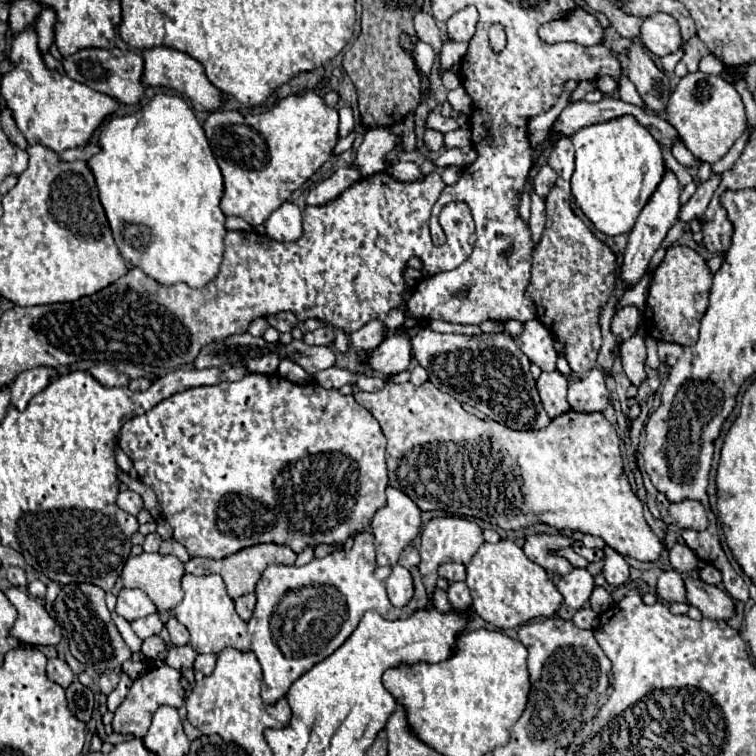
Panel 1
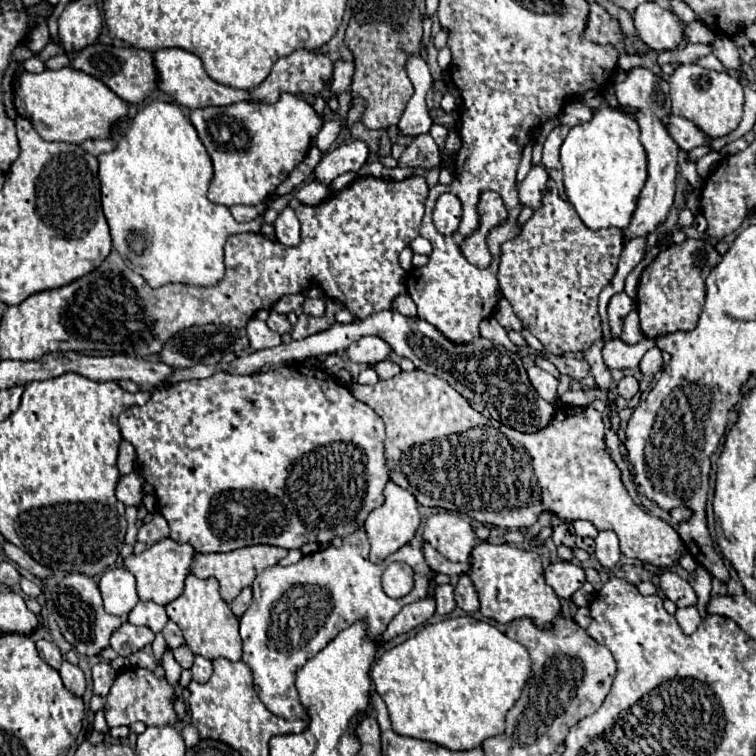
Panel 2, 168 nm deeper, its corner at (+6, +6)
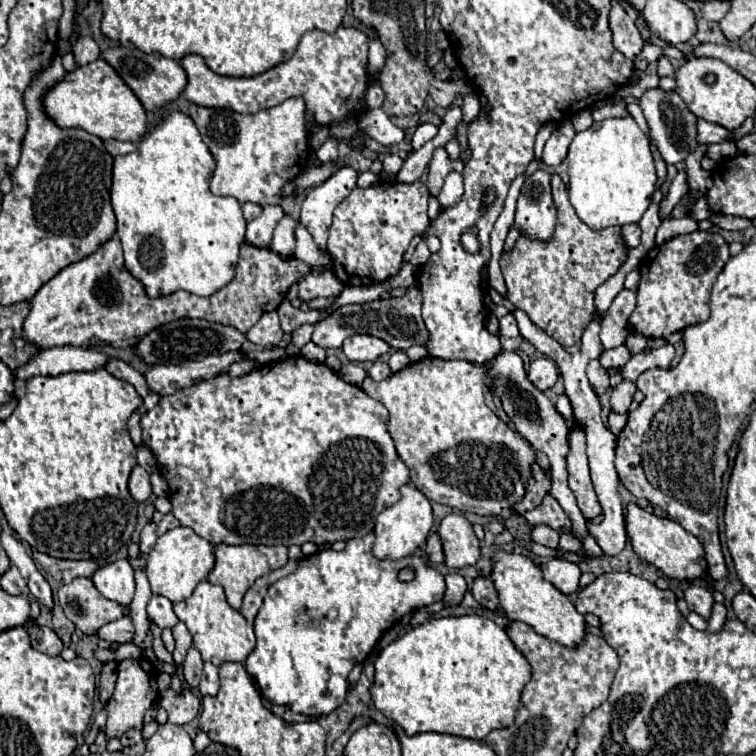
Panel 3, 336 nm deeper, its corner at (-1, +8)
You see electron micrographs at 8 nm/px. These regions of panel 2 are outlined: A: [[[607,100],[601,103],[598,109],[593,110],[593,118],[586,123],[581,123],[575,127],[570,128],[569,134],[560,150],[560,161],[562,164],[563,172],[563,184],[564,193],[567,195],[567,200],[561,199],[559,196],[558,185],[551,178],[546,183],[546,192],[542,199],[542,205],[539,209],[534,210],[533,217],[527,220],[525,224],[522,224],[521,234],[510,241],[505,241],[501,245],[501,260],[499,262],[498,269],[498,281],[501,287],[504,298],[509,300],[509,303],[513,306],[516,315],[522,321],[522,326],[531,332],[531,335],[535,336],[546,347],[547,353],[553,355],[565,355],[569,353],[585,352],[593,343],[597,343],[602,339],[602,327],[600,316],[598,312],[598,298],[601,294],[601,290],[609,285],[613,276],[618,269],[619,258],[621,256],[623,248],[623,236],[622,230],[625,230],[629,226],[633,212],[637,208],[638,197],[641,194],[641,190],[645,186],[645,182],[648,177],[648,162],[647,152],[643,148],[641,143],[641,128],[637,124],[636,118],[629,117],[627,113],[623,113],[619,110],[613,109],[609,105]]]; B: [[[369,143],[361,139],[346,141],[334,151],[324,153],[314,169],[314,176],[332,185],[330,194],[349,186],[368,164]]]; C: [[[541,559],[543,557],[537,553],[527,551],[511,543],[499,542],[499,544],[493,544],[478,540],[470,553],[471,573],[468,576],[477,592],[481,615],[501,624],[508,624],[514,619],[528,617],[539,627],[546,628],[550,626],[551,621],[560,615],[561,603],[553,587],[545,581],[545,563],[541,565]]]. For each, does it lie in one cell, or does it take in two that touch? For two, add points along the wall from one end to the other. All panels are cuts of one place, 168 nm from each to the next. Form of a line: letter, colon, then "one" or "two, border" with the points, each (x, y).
A: two, border (567, 199), (586, 226), (594, 230), (608, 226), (616, 226), (622, 229)
B: two, border (357, 174), (339, 174), (329, 182)
C: one

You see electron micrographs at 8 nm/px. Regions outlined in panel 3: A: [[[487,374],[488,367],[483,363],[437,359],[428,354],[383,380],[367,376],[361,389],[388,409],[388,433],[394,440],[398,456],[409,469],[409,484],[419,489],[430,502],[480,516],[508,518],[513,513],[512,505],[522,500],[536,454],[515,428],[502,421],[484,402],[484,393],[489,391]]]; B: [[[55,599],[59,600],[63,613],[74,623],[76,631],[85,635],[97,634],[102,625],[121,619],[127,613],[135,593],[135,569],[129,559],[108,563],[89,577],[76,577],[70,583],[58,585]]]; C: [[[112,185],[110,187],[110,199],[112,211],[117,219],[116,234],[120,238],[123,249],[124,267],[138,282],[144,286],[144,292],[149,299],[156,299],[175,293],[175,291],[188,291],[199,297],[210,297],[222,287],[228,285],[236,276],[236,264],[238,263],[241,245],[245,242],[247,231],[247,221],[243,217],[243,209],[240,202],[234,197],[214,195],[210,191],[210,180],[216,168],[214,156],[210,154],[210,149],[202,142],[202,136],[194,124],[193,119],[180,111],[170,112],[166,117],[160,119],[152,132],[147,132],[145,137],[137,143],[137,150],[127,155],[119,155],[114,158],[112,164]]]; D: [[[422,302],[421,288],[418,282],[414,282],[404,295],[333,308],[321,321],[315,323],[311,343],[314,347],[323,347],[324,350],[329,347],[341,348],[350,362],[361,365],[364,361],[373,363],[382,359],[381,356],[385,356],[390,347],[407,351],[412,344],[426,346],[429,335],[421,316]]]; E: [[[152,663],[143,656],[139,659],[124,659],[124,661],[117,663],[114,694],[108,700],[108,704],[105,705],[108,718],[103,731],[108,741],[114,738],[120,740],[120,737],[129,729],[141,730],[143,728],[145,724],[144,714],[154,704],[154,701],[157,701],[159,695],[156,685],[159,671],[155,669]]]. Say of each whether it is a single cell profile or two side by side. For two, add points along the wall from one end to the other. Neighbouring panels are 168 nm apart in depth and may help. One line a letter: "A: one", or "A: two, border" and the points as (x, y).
A: one
B: two, border (89, 578), (107, 598), (115, 600), (126, 609)
C: one
D: two, border (390, 346), (378, 336), (359, 333), (350, 335), (341, 344), (341, 347)
E: one

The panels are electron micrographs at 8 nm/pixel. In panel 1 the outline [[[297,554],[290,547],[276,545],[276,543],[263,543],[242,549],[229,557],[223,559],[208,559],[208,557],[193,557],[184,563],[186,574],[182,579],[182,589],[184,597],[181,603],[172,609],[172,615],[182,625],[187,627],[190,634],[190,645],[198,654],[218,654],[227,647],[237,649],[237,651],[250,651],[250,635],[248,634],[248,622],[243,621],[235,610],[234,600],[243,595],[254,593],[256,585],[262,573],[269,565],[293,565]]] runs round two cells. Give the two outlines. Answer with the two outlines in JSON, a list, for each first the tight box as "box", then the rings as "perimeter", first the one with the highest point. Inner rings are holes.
[{"box":[184,543,297,600],"perimeter":[[[263,543],[253,545],[242,549],[229,557],[223,559],[208,559],[208,557],[193,557],[184,563],[186,573],[191,575],[220,575],[226,586],[226,591],[231,599],[236,600],[238,597],[254,593],[256,585],[261,578],[262,573],[269,565],[293,565],[295,564],[297,554],[290,547],[276,545],[276,543]]]},{"box":[172,573,250,654],"perimeter":[[[186,573],[182,579],[184,597],[181,603],[172,609],[172,615],[190,634],[190,645],[198,654],[218,654],[227,647],[237,651],[250,651],[248,622],[243,621],[235,610],[234,599],[226,591],[220,575],[191,575]]]}]

